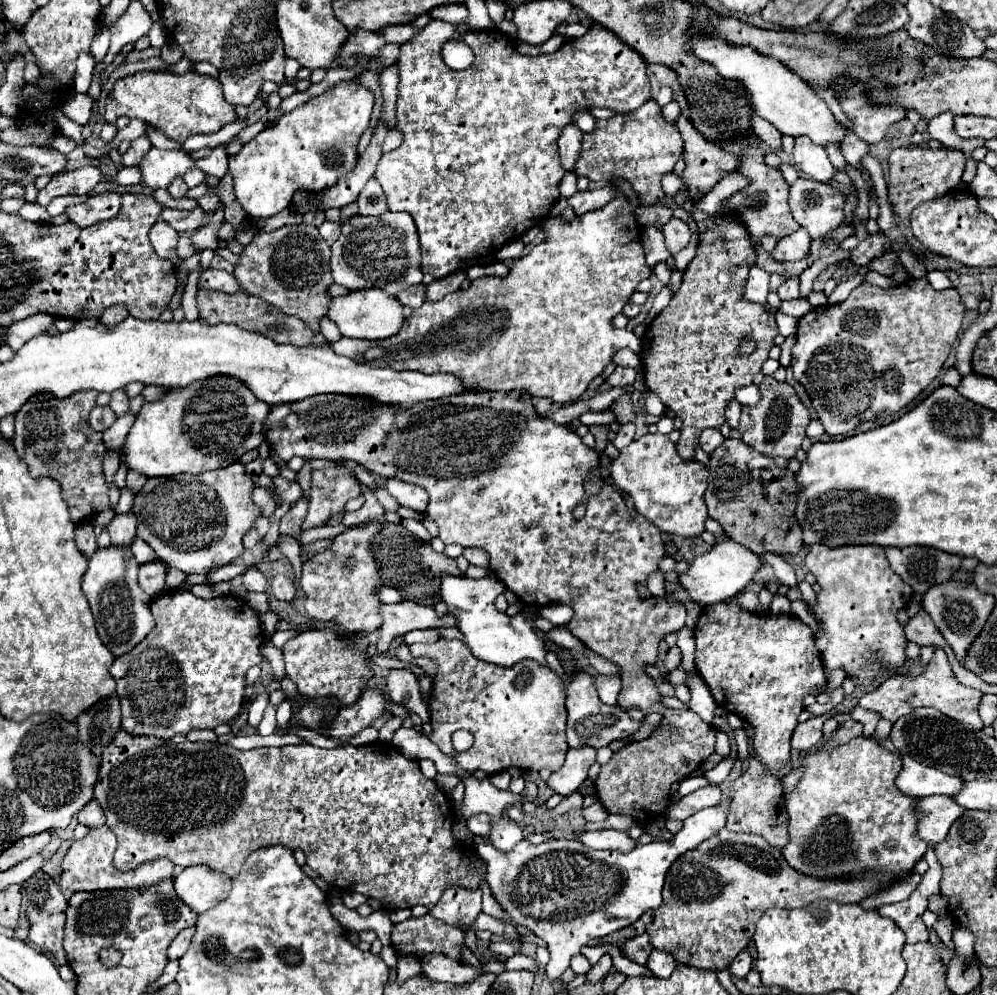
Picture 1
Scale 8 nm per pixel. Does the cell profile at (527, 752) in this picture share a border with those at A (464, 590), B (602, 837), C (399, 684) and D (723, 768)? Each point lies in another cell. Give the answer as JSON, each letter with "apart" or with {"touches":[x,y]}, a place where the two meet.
{"A":{"touches":[499,664]},"B":"apart","C":{"touches":[429,710]},"D":"apart"}

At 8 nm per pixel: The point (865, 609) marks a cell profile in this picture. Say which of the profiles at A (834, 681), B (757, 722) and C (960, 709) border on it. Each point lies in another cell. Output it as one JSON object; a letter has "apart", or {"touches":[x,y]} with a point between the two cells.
{"A":{"touches":[840,671]},"B":{"touches":[820,655]},"C":{"touches":[879,683]}}

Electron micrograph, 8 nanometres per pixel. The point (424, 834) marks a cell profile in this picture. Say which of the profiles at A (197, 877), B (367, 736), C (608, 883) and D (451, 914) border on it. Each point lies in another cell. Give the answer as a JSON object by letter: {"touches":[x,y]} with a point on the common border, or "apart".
{"A":{"touches":[211,868]},"B":{"touches":[362,744]},"C":{"touches":[486,865]},"D":{"touches":[453,887]}}

